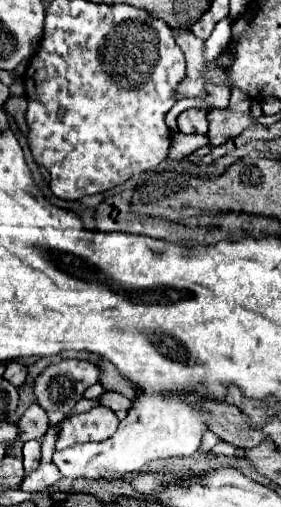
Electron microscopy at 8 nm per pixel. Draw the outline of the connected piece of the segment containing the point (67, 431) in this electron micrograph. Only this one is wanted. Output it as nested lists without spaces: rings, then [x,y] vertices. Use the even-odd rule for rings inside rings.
[[[94,407],[88,413],[72,415],[64,419],[58,427],[58,439],[56,449],[62,451],[66,447],[72,447],[76,443],[88,443],[88,441],[104,441],[114,435],[118,429],[118,417],[108,407]]]

